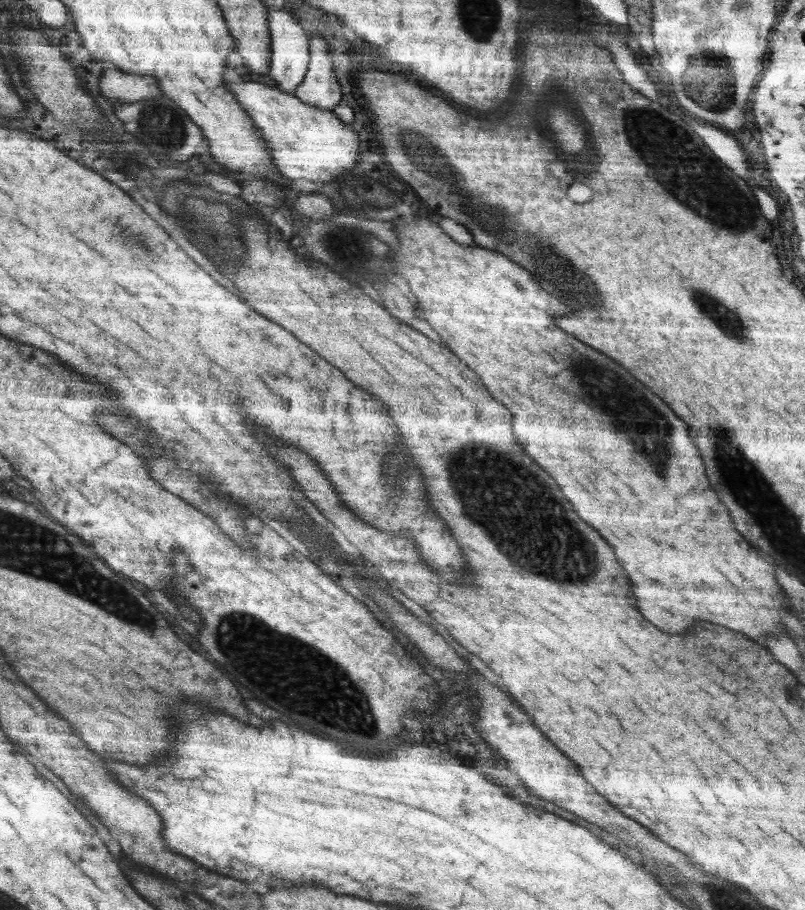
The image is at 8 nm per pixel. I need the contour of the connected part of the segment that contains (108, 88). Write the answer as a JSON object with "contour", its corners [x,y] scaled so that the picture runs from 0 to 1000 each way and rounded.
{"contour":[[[132,77],[122,88],[122,97],[127,105],[137,112],[153,112],[154,114],[194,105],[199,101],[194,92],[189,84],[154,81],[147,77]]]}

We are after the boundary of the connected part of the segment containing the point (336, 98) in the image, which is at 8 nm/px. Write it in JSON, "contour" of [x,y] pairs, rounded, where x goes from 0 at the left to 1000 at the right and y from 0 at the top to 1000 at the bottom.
{"contour":[[[385,42],[383,77],[363,103],[380,114],[411,122],[425,110],[422,92],[412,79],[407,46],[402,42]]]}

